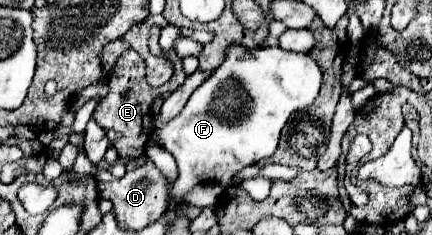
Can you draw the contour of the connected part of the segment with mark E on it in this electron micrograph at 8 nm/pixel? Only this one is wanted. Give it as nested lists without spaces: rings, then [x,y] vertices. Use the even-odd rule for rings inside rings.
[[[154,25],[149,33],[149,50],[155,56],[164,56],[171,59],[174,65],[174,74],[171,81],[159,88],[150,87],[148,81],[144,79],[144,61],[140,59],[140,55],[136,51],[126,51],[122,53],[122,57],[116,61],[110,77],[108,77],[108,95],[104,99],[100,99],[96,111],[92,117],[96,117],[96,123],[104,129],[114,129],[116,131],[116,139],[114,139],[114,147],[118,151],[118,155],[122,159],[138,159],[140,155],[144,155],[146,143],[150,141],[152,135],[152,121],[148,119],[150,115],[150,105],[152,101],[162,95],[162,93],[172,93],[175,91],[186,78],[185,71],[182,66],[182,59],[174,53],[168,51],[164,53],[159,45],[161,27]]]

